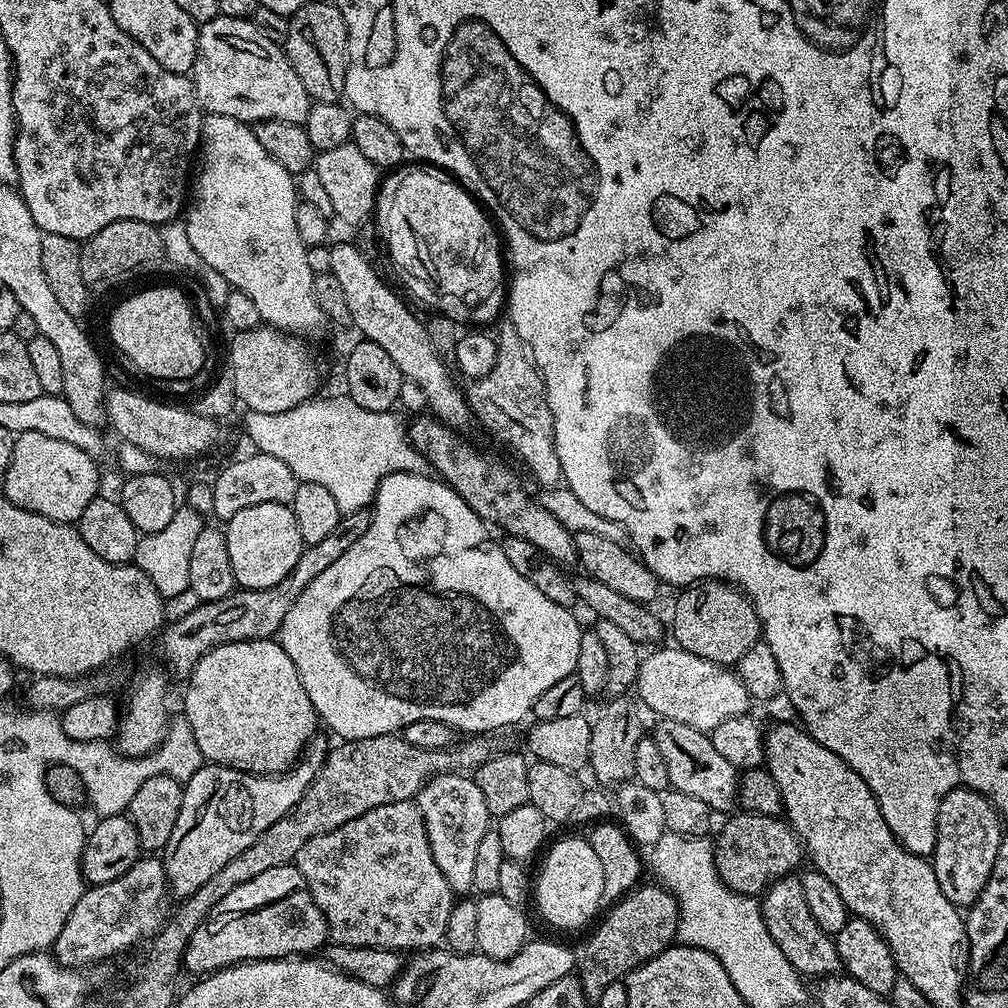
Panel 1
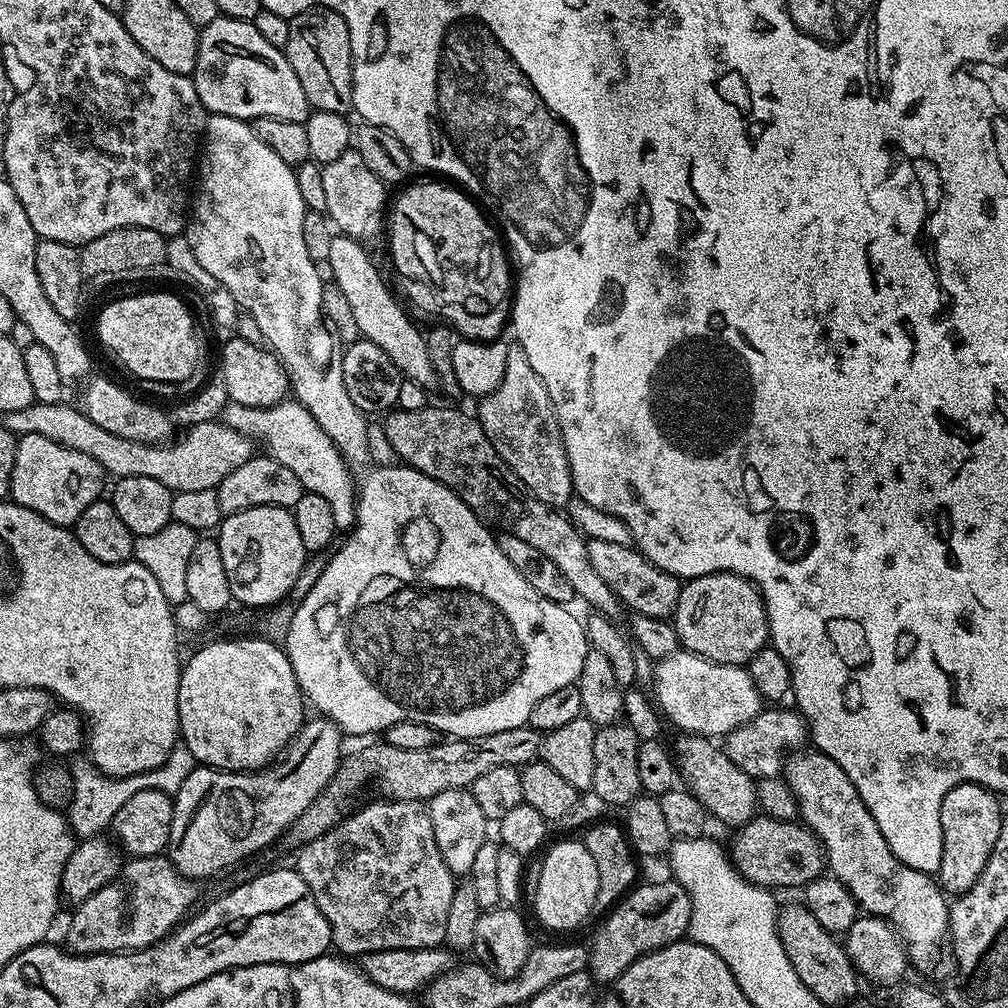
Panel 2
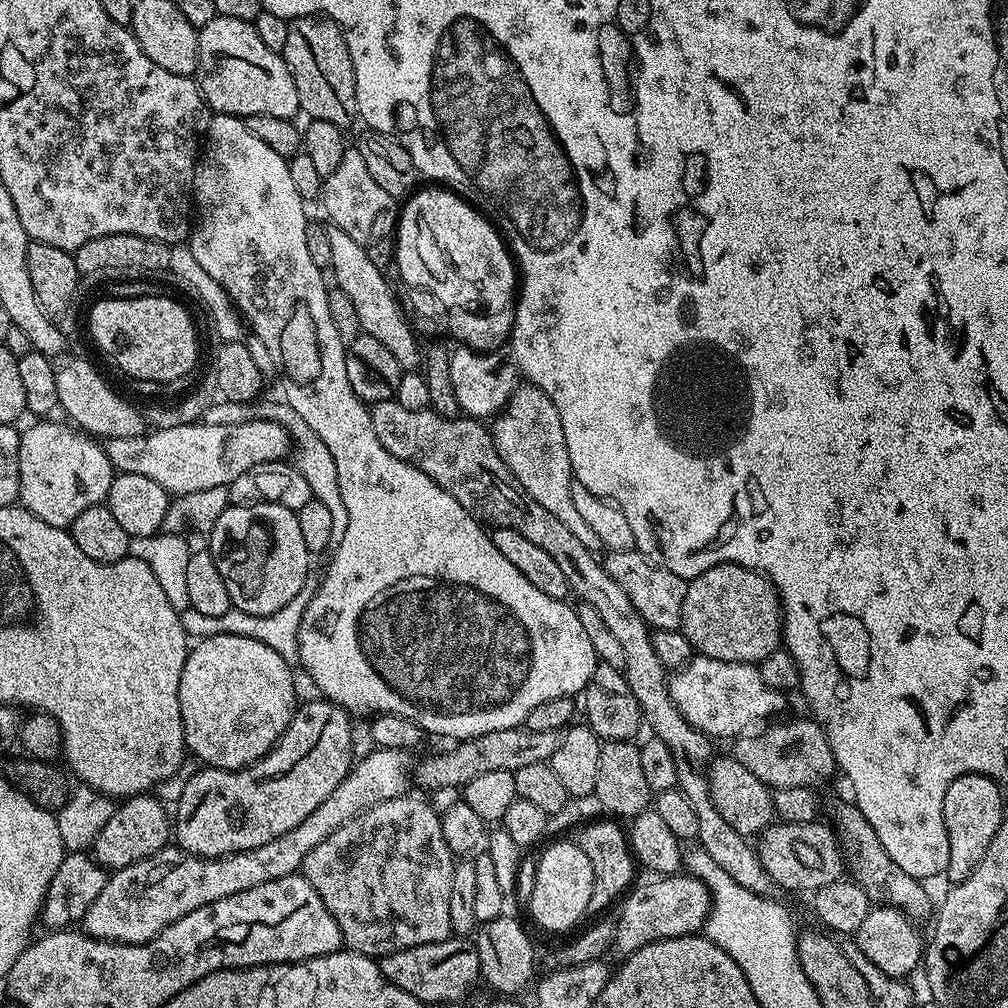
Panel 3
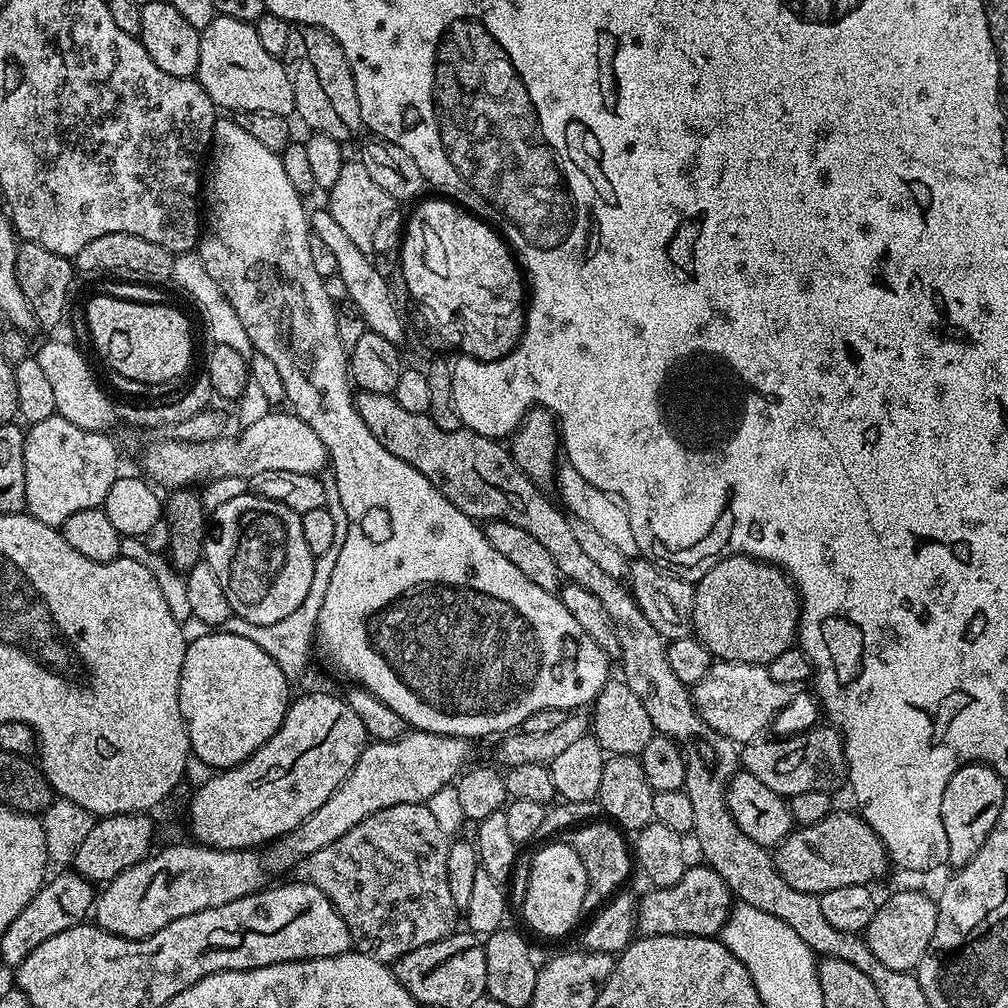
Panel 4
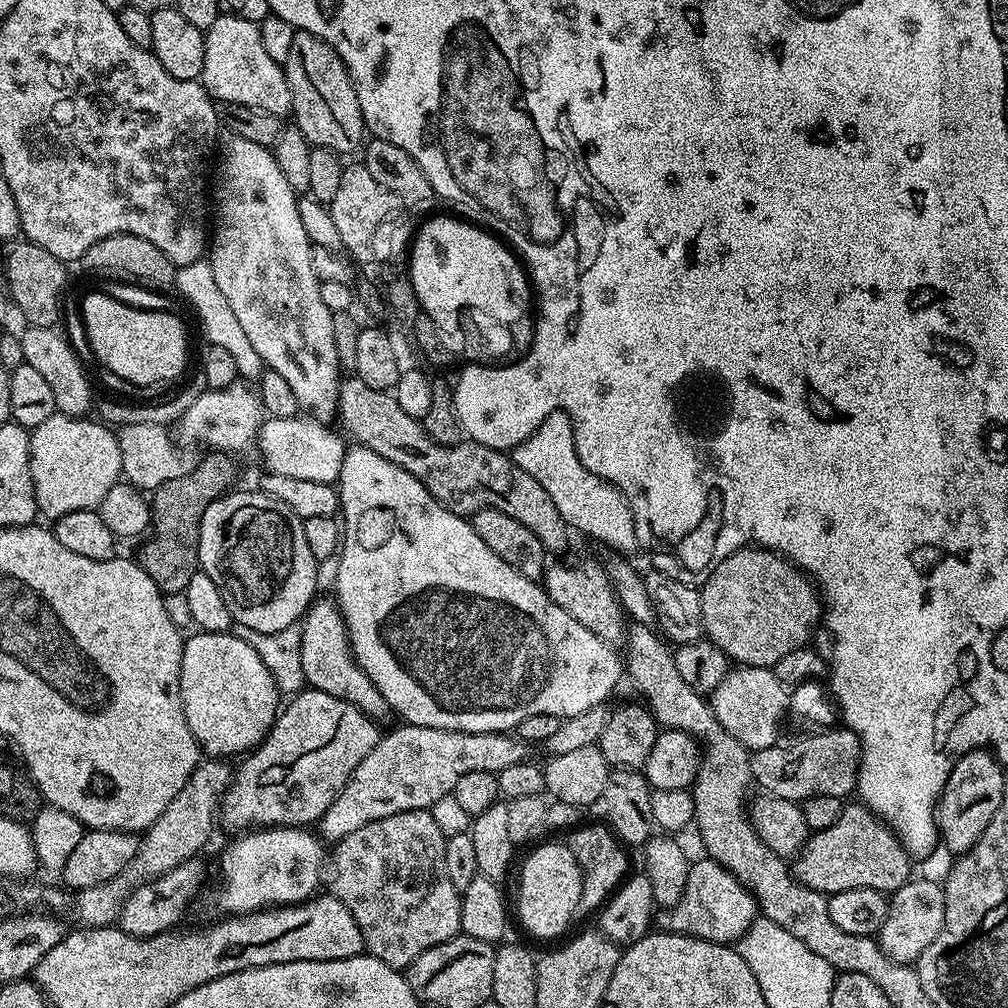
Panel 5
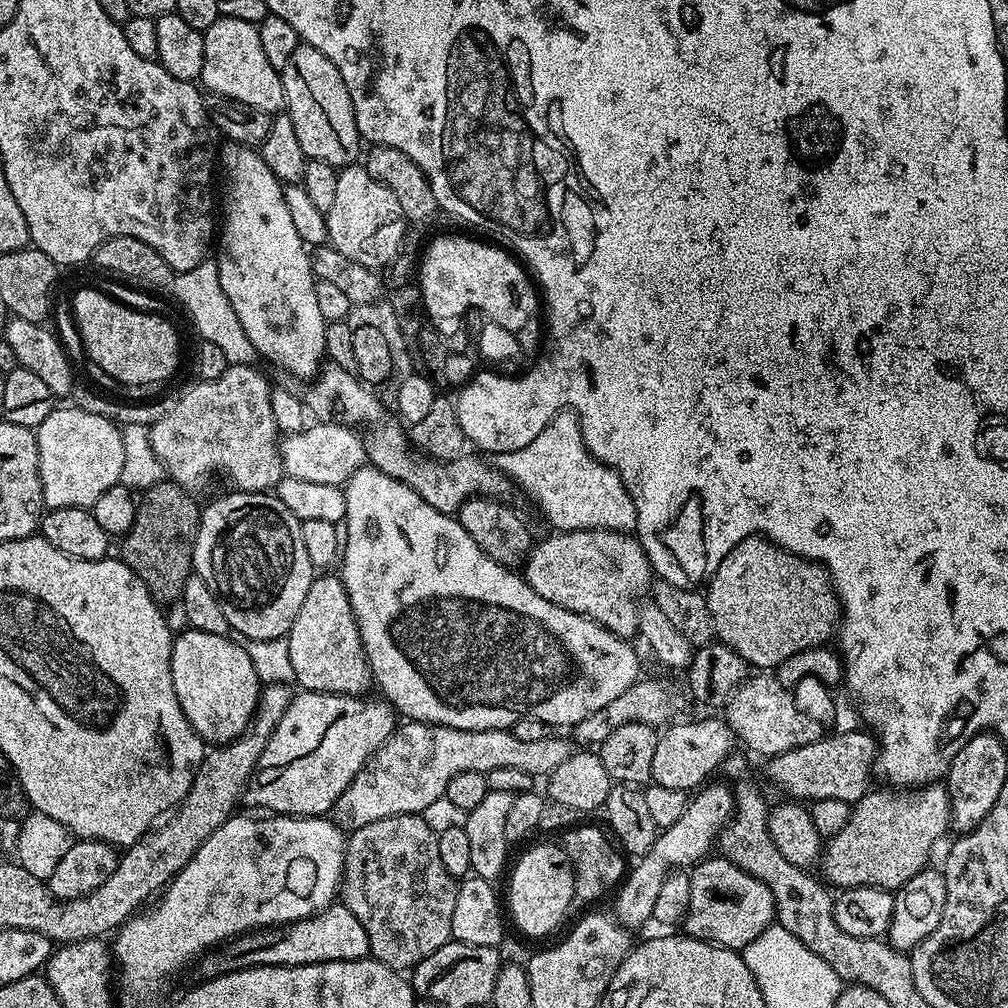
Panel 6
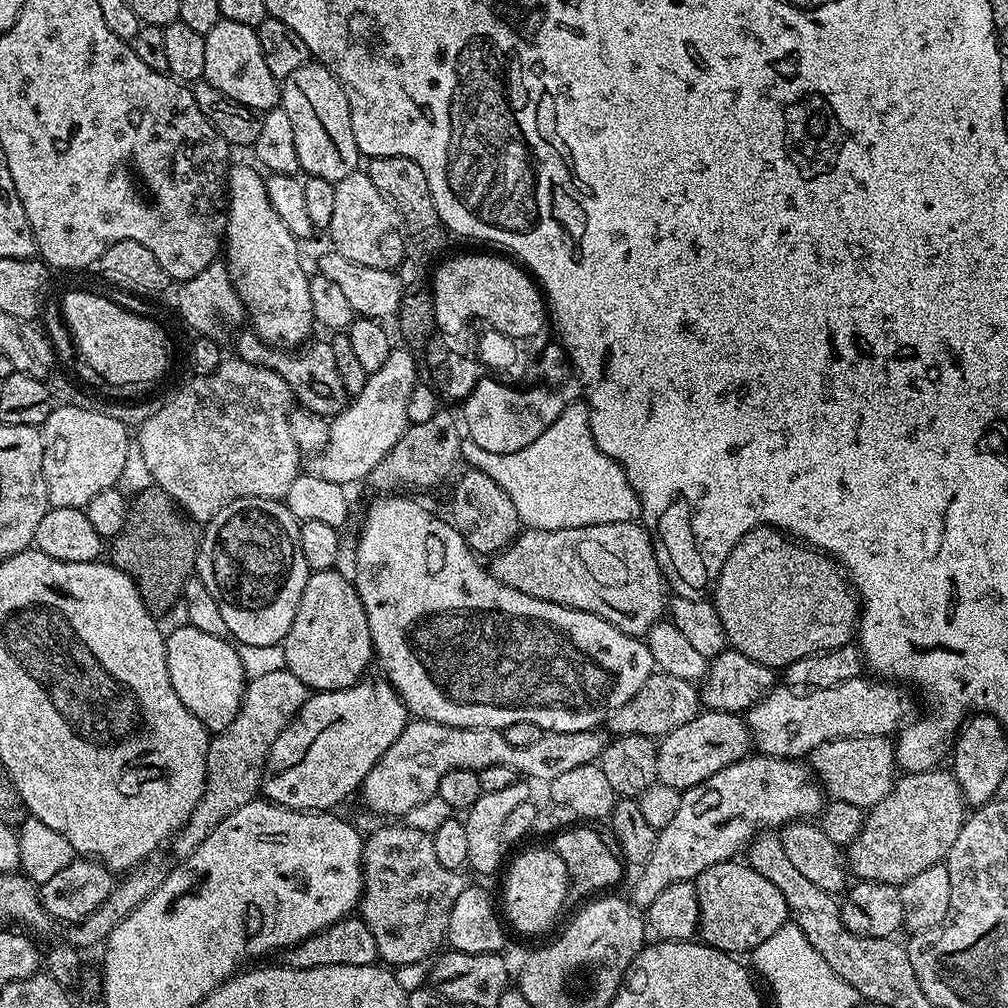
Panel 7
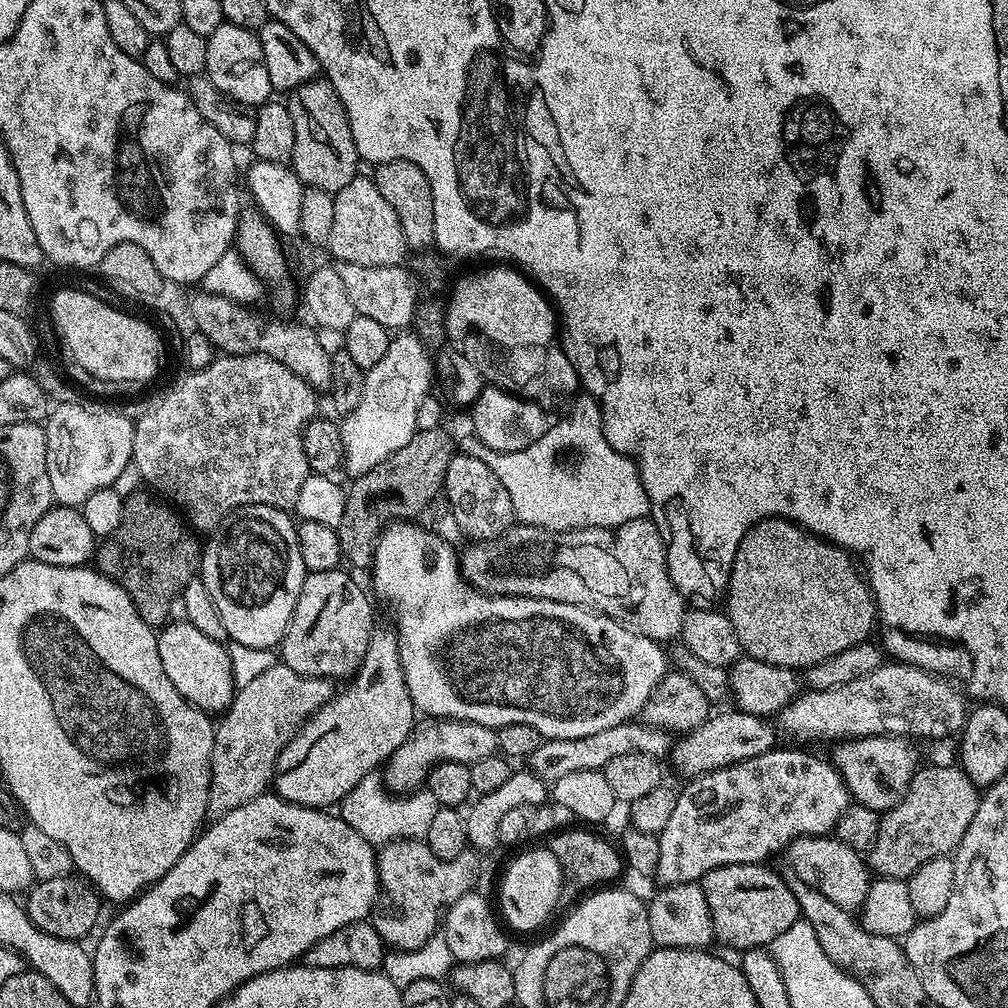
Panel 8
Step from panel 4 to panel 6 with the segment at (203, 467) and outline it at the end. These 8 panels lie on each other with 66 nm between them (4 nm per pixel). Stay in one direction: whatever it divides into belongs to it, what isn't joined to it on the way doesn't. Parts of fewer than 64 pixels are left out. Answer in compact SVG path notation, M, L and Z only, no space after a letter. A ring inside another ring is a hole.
M321 424L305 427L303 432L287 433L280 440L280 454L284 458L284 471L305 482L326 482L327 484L347 484L357 470L365 467L366 453L359 431L347 424Z

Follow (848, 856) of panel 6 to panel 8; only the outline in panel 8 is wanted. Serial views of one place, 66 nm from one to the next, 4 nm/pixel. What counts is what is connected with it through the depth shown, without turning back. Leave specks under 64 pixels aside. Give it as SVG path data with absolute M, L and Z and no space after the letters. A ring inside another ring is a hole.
M944 764L924 767L917 767L906 794L880 817L878 838L874 838L866 852L866 863L877 877L893 876L902 880L912 876L918 866L930 862L930 858L955 853L962 834L966 834L966 826L974 822L982 792L964 769L947 768Z

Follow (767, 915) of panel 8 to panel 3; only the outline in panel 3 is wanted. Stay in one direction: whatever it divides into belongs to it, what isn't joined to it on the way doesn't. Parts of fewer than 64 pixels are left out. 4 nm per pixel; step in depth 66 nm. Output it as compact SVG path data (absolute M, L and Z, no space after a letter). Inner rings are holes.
M673 874L652 878L649 884L639 884L623 897L619 905L620 917L614 920L612 948L620 958L627 958L647 944L675 936L690 936L703 929L712 908L712 895L697 876Z

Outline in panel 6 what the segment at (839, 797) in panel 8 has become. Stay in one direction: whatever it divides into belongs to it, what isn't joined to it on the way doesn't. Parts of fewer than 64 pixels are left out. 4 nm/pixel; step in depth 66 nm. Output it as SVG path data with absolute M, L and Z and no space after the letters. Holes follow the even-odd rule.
M727 783L712 784L701 787L689 799L686 810L674 826L663 829L657 835L652 849L646 855L639 857L636 864L627 869L626 875L619 885L616 896L615 919L619 920L625 928L635 930L644 923L649 923L654 914L654 901L662 891L662 882L677 866L695 866L713 851L714 845L719 841L720 832L732 819L734 811L734 792L728 789ZM709 787L709 788L708 788ZM697 795L697 796L696 796ZM688 864L688 865L684 865ZM620 892L620 893L619 893Z

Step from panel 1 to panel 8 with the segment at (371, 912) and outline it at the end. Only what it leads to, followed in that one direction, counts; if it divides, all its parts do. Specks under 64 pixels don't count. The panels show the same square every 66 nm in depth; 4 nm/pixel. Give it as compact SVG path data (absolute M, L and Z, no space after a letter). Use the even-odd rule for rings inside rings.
M423 839L394 840L376 854L380 895L370 922L396 952L415 952L431 936L437 935L448 908L477 887L481 853L466 850L453 860L434 858L434 850Z

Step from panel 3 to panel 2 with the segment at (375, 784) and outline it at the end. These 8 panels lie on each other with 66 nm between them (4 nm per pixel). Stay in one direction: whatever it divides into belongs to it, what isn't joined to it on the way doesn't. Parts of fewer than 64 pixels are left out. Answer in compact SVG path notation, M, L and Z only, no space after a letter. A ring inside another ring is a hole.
M167 855L129 859L111 884L75 905L76 913L68 924L67 947L82 956L150 948L185 919L187 908L200 896L196 888L197 881L185 878Z

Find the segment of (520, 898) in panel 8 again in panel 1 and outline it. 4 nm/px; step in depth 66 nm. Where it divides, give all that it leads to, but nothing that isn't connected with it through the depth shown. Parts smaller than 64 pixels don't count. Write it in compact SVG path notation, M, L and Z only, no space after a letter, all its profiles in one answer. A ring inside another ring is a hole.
M572 836L543 853L544 865L534 876L534 904L540 916L556 928L580 928L605 903L602 865L587 839Z

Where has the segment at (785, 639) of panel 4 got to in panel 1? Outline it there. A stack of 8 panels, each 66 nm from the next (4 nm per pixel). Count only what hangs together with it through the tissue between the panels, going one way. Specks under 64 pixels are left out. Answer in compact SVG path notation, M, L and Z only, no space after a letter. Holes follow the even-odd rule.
M709 578L697 579L695 584L689 584L676 600L672 608L672 624L670 620L670 636L675 643L687 650L690 654L698 654L698 658L706 658L706 662L734 666L750 646L761 643L762 629L760 619L754 610L751 600L739 588L727 584L724 580Z

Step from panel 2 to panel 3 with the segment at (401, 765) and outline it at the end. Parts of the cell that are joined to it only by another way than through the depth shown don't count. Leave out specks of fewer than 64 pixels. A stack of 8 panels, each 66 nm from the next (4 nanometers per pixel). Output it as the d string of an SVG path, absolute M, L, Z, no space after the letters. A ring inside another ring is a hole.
M527 726L494 730L481 736L473 736L471 740L459 741L449 752L440 752L430 756L414 768L415 787L426 788L429 793L440 787L459 789L470 778L478 778L478 774L486 774L489 770L506 770L517 772L522 766L534 766L551 761L554 750L560 745L560 732L550 730L530 730Z

